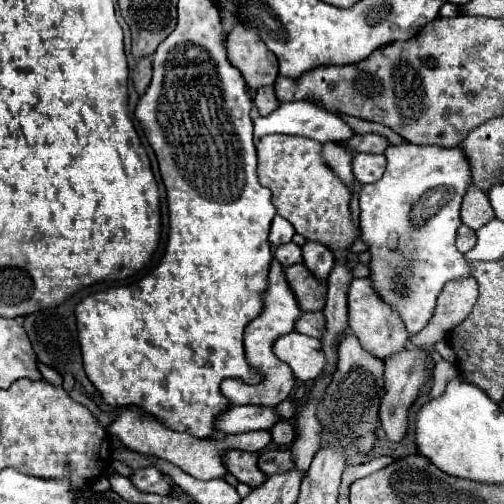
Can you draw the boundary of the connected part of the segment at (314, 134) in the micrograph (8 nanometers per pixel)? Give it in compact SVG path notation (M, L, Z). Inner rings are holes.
M291 101L291 103L281 103L273 113L269 113L267 117L259 117L255 121L255 137L265 137L271 133L285 133L285 135L301 135L301 137L309 137L315 139L319 143L339 143L347 141L354 132L349 129L347 123L335 115L325 111L323 107L311 103L311 101Z

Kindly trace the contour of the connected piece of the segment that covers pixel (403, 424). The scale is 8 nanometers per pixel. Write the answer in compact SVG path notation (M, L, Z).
M405 349L401 353L397 353L395 357L391 357L389 361L385 361L385 383L387 383L387 395L381 401L381 409L379 409L379 417L381 417L381 425L385 429L385 435L389 441L399 443L409 427L409 407L413 405L421 385L427 379L427 369L425 369L425 361L427 361L427 353L421 349Z

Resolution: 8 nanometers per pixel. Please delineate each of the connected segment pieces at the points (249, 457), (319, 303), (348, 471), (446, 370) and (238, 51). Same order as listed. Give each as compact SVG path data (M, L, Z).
M231 451L223 455L223 463L229 469L231 475L239 479L239 483L249 485L251 489L259 487L265 483L267 475L257 467L257 453L243 453L243 451Z
M303 263L287 267L285 273L293 293L299 299L301 311L323 311L327 301L327 283L313 277Z
M379 457L379 459L373 459L369 463L363 463L363 465L347 465L343 469L343 483L341 483L341 489L339 489L339 499L349 497L349 487L351 487L353 481L379 471L379 469L387 467L389 463L393 463L393 461L395 461L393 457Z
M439 361L439 363L435 363L433 377L435 377L435 383L433 383L431 391L429 391L429 399L435 399L435 397L443 395L447 381L451 381L453 377L459 377L459 373L457 373L457 367L453 363Z
M241 23L227 35L227 59L241 71L251 89L273 85L279 75L277 57L253 29L247 29Z

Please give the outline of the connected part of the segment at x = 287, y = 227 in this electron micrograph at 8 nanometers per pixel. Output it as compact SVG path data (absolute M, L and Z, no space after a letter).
M276 215L271 223L271 231L269 231L269 241L272 248L277 248L281 244L289 243L295 234L295 229L285 218Z

